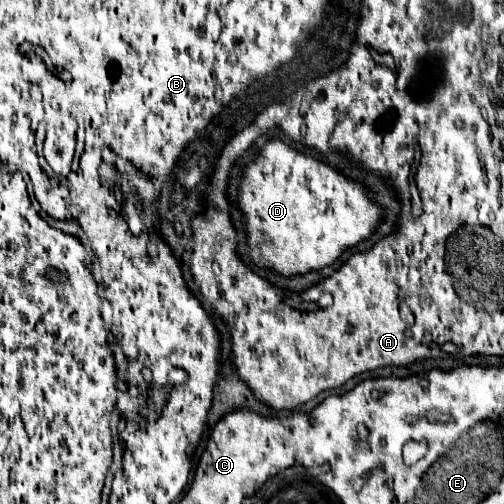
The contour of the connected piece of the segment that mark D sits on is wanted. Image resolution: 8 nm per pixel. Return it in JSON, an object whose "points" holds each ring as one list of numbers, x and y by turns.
{"points":[[274,138,258,152,258,158,248,164,244,180,240,182,238,206,246,218,246,234,250,244,250,258,258,266,270,266,278,274,304,274,308,270,320,270,332,264,346,248,366,240,382,216,378,200,368,194,358,182,336,174,328,164,318,158,304,154,280,138]]}

